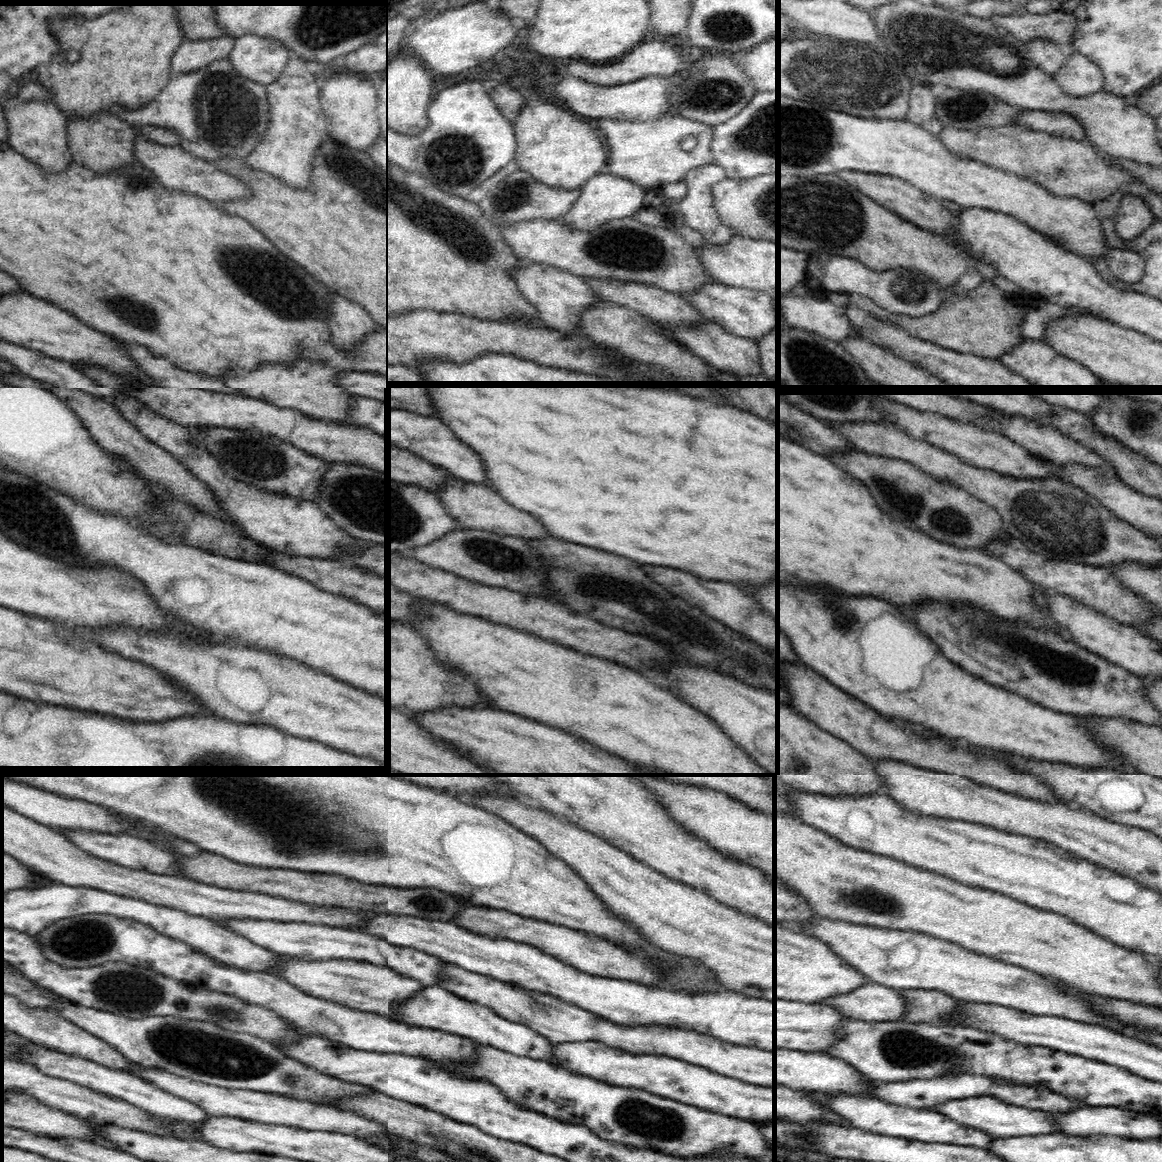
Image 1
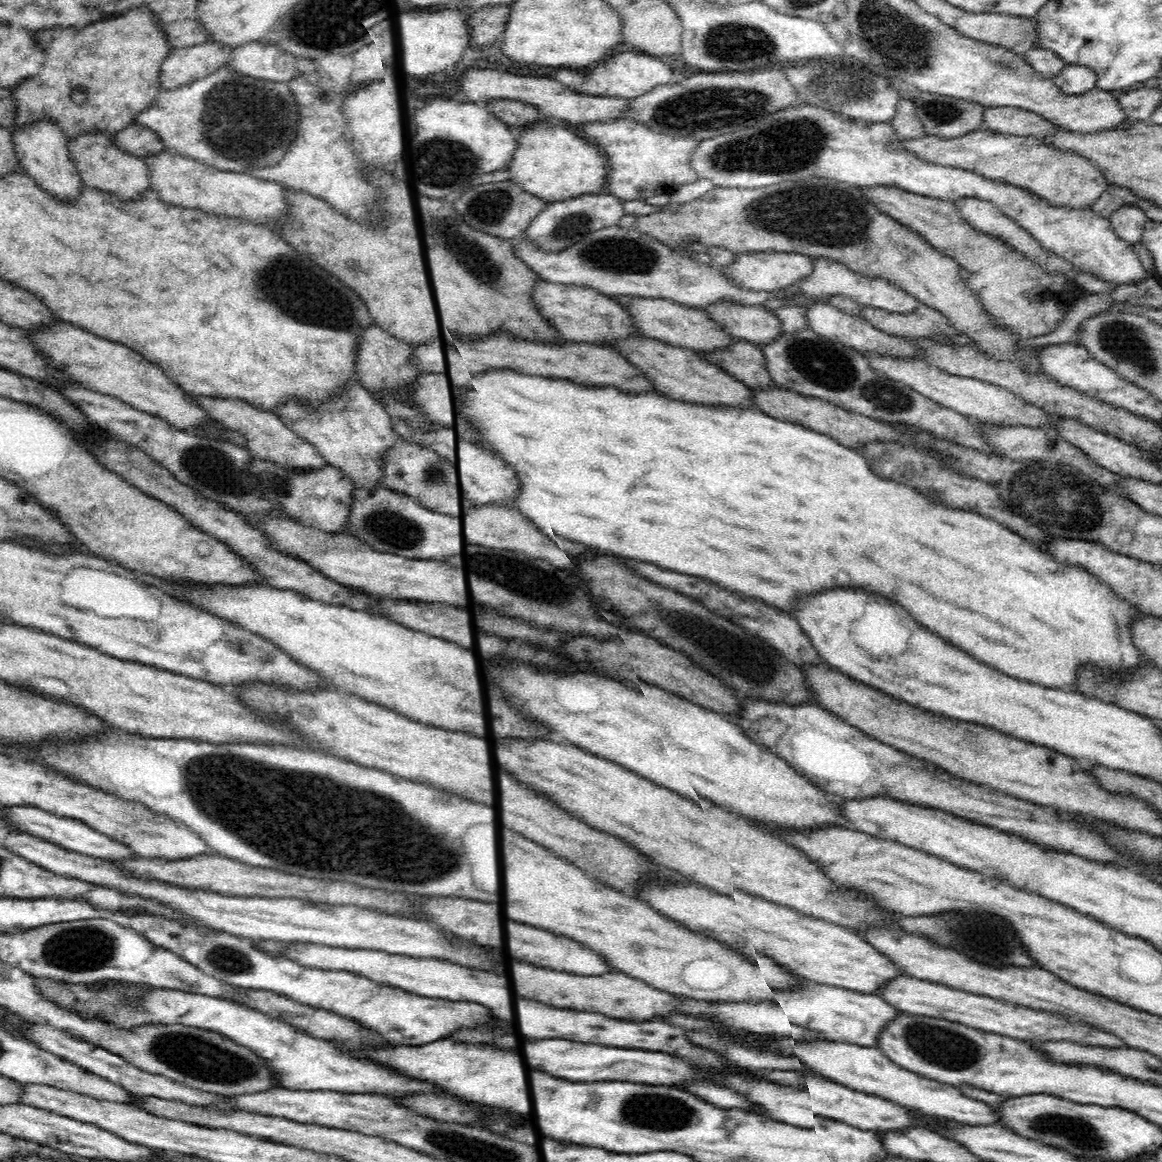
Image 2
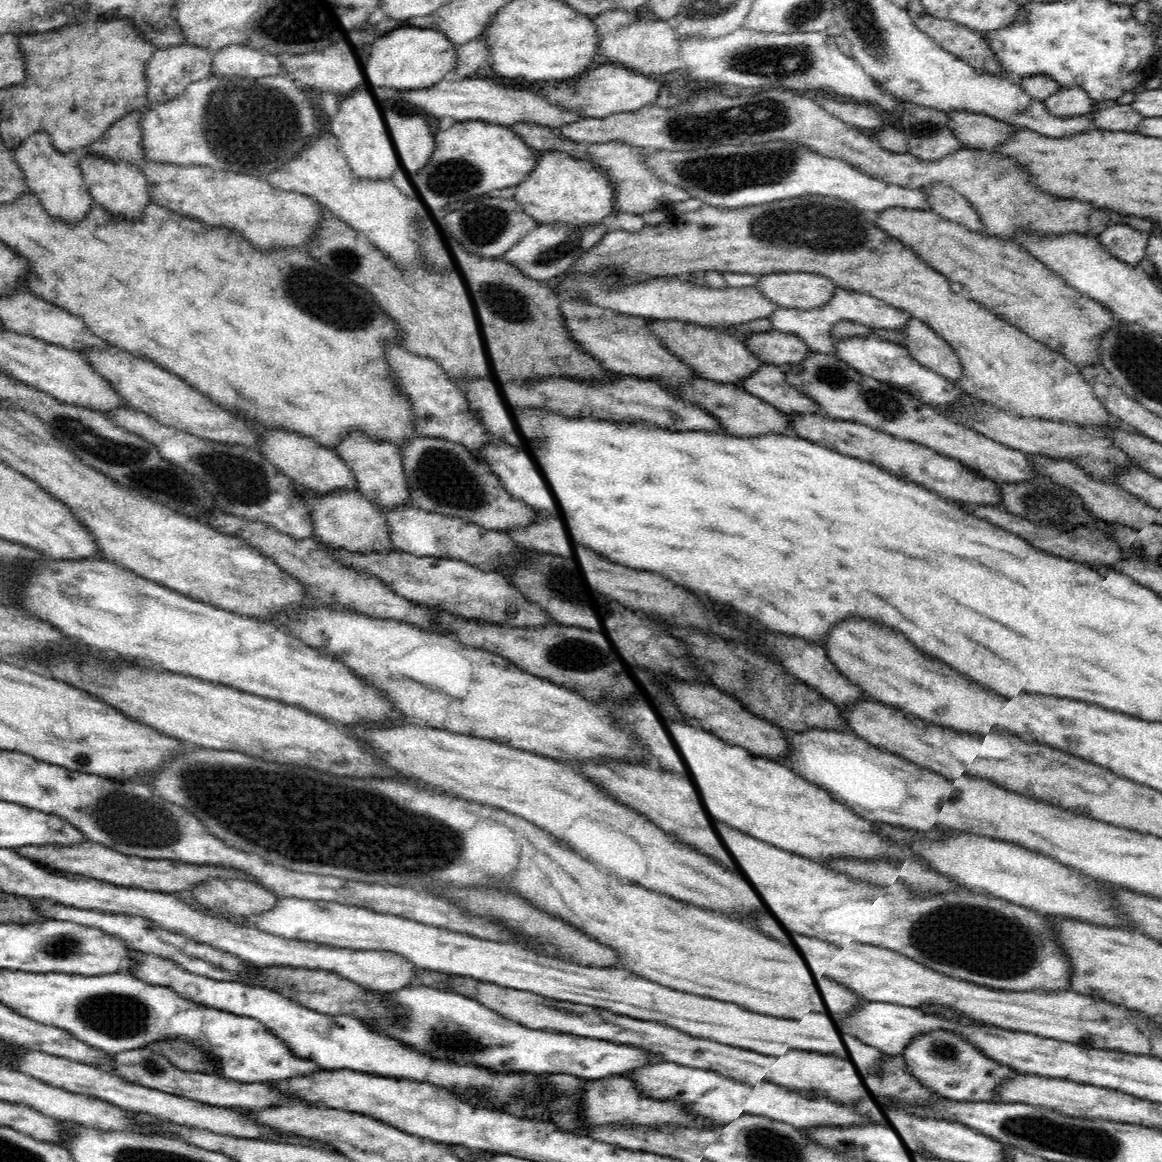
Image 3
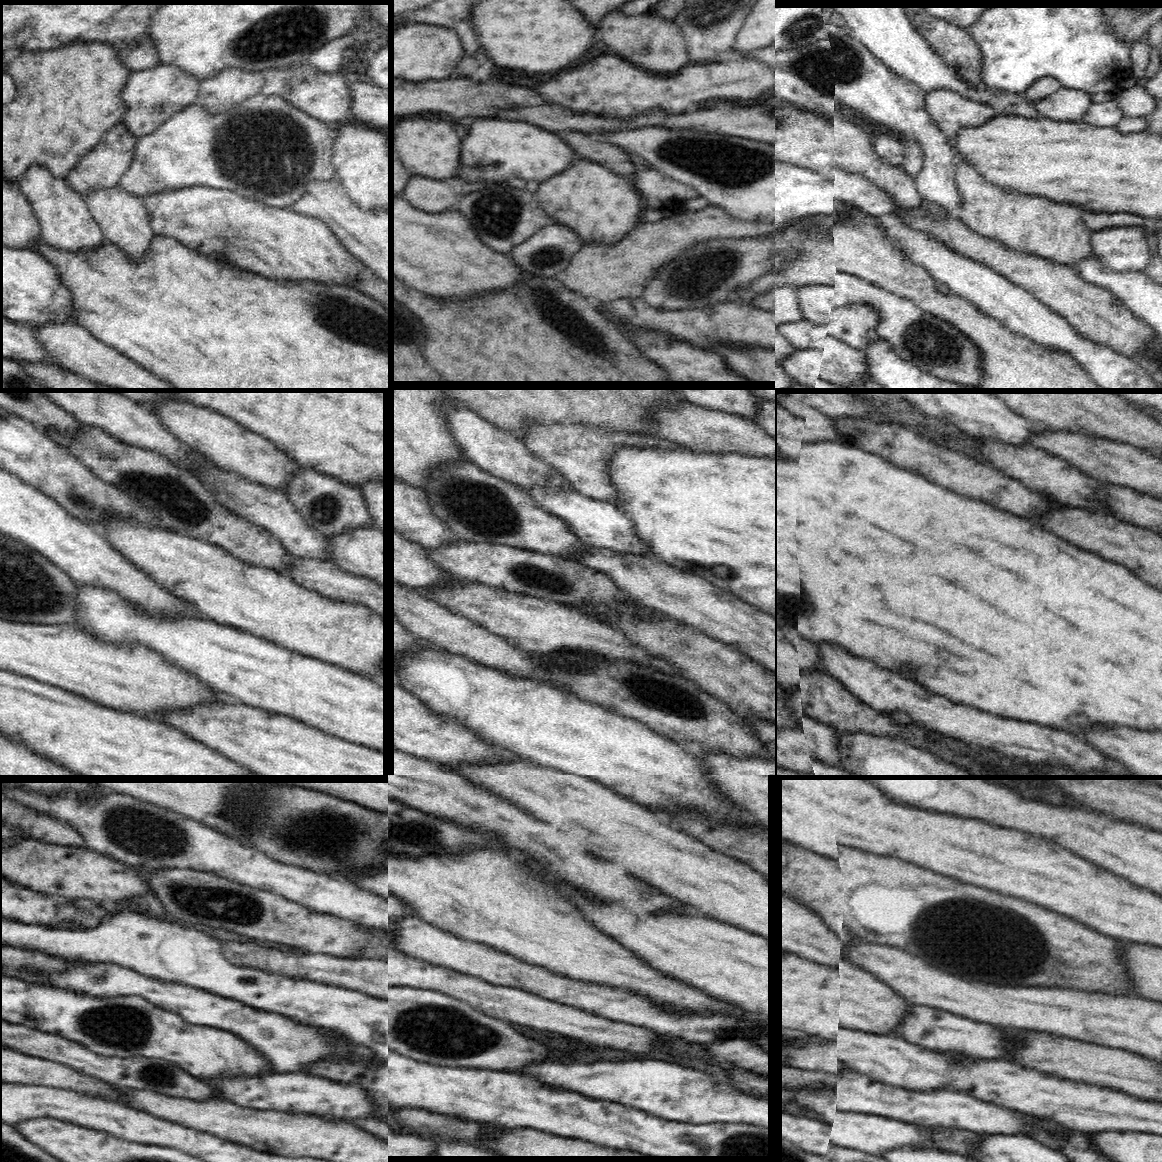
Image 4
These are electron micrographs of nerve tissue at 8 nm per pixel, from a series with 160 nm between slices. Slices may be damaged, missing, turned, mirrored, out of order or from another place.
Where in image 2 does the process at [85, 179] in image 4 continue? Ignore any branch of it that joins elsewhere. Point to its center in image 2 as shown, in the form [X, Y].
[137, 140]

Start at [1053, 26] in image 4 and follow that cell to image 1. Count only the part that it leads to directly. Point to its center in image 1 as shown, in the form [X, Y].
[1147, 22]

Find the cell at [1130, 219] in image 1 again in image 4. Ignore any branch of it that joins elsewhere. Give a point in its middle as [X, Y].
[1122, 248]

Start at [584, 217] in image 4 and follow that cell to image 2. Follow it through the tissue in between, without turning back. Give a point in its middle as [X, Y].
[551, 162]

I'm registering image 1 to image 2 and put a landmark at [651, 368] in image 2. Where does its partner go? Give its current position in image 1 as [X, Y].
[672, 372]

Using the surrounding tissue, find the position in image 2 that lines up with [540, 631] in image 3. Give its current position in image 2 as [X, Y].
[523, 639]

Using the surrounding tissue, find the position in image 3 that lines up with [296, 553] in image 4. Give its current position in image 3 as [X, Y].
[304, 542]

